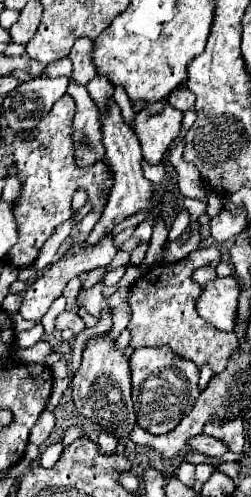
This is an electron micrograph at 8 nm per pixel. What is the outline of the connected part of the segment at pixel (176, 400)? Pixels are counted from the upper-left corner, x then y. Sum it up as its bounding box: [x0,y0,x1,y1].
[130,348,200,436]

